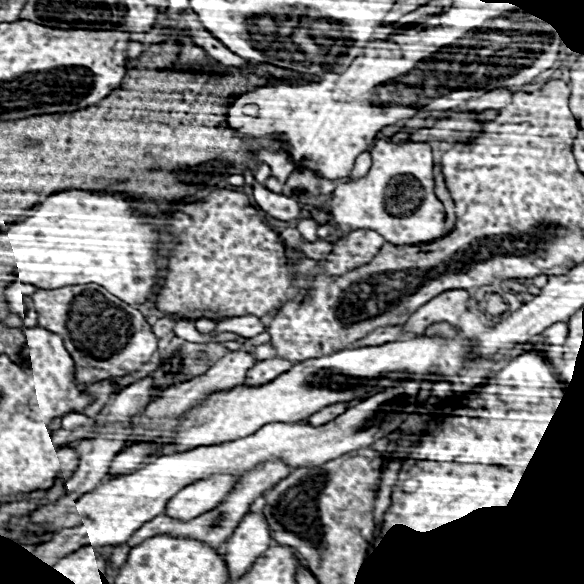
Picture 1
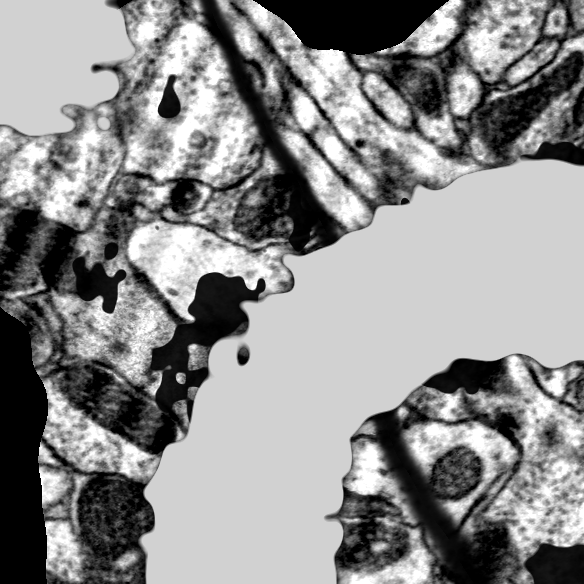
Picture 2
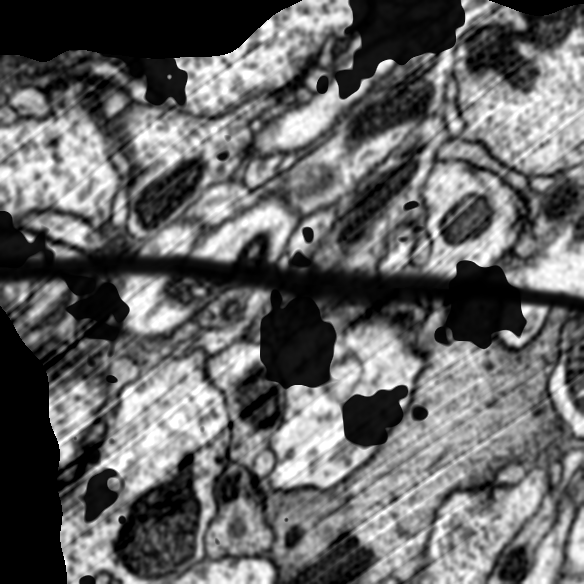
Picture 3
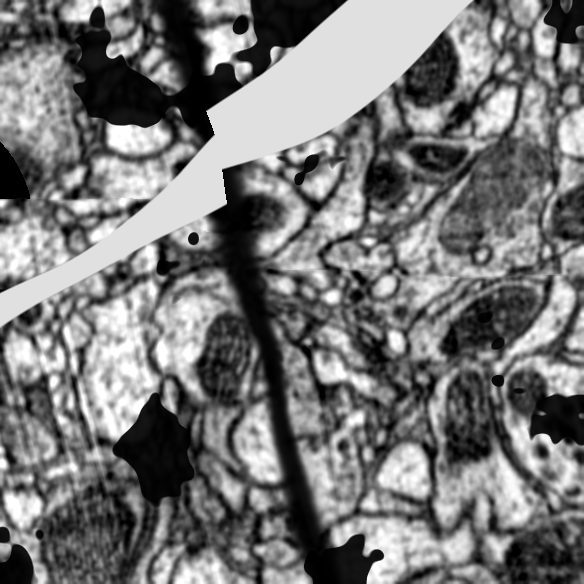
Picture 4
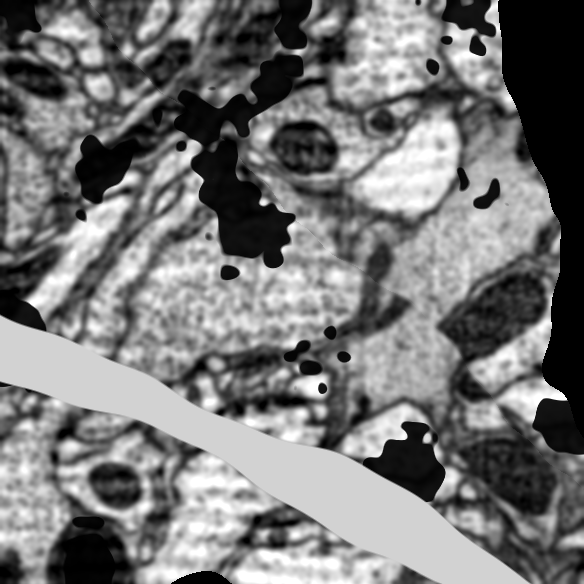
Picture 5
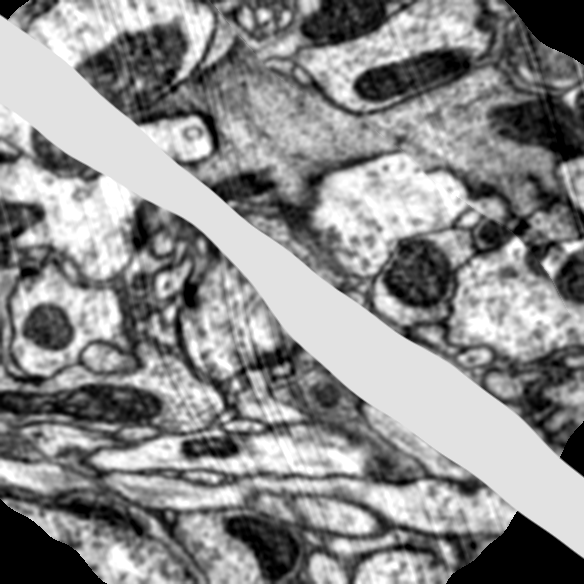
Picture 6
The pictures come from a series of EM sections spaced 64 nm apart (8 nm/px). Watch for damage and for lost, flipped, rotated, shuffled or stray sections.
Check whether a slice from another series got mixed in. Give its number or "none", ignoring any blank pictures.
4

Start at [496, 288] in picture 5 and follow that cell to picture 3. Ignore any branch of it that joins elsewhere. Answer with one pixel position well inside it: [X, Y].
[471, 530]

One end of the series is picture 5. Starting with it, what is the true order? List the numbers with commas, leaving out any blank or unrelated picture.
5, 2, 1, 6, 3

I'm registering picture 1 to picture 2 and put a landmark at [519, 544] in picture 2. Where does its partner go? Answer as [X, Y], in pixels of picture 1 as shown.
[491, 152]

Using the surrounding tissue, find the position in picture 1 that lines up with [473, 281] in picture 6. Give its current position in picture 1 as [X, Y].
[53, 350]

